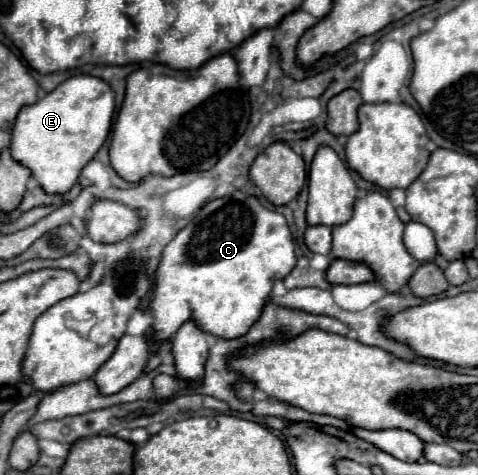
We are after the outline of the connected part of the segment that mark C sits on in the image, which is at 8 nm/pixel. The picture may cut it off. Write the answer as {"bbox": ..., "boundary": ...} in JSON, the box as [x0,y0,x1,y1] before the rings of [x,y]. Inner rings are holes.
{"bbox":[150,196,294,342],"boundary":[[[254,196],[242,202],[232,198],[208,202],[164,248],[150,302],[156,338],[160,342],[170,338],[184,320],[196,320],[200,328],[220,338],[244,336],[260,318],[272,282],[288,276],[294,266],[294,242],[282,214],[264,208]]]}

